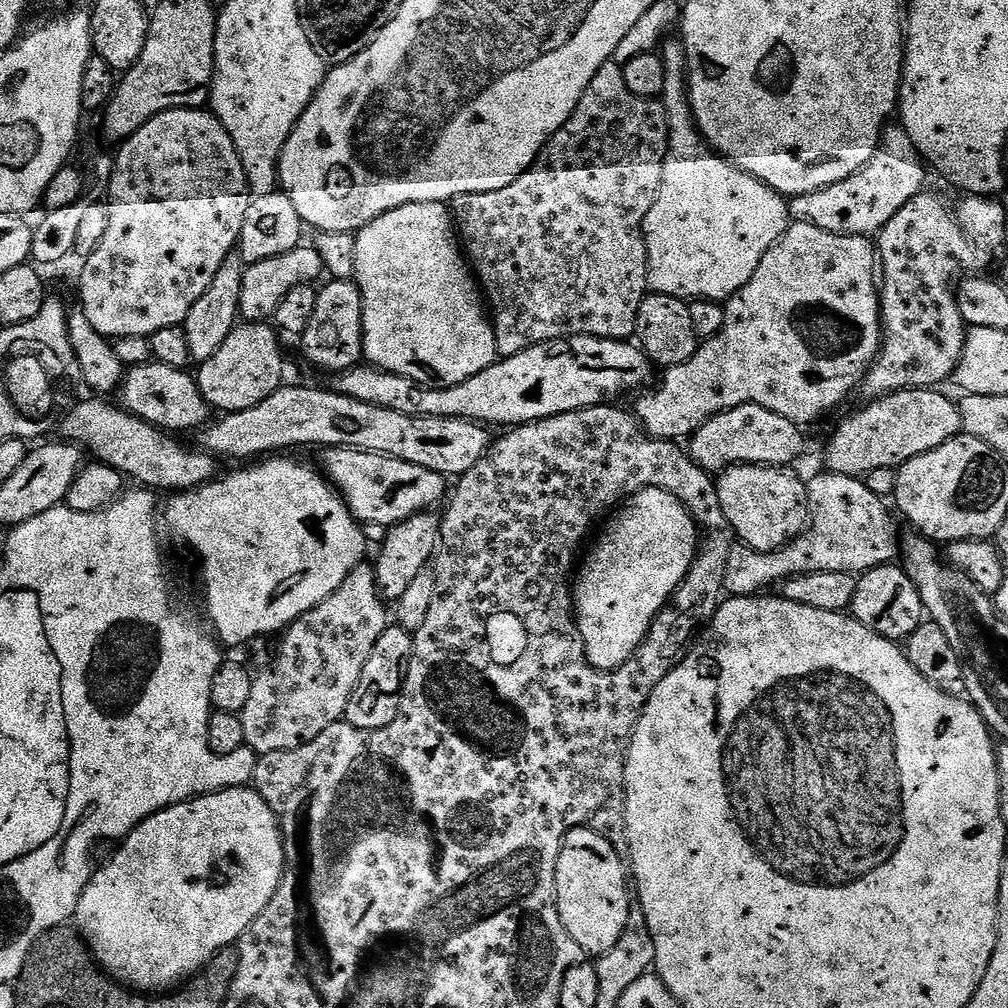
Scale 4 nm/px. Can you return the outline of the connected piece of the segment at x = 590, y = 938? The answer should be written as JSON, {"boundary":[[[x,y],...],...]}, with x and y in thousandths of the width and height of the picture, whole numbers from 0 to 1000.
{"boundary":[[[590,820],[567,821],[558,835],[552,860],[552,902],[558,919],[580,946],[594,950],[609,943],[624,924],[629,906],[625,865],[616,842]]]}

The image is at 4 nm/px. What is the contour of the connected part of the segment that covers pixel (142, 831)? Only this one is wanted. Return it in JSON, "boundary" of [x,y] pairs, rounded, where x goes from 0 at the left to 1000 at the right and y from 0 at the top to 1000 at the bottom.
{"boundary":[[[246,780],[220,782],[168,798],[145,811],[120,837],[100,861],[94,862],[73,909],[80,913],[94,947],[108,961],[123,964],[128,972],[124,973],[131,978],[146,972],[183,974],[193,968],[215,944],[233,938],[246,924],[252,911],[272,891],[282,866],[278,815],[262,791]]]}

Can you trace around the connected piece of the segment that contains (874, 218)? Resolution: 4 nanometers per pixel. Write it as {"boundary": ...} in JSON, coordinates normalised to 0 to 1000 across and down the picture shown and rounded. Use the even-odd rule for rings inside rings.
{"boundary":[[[882,126],[867,157],[843,173],[843,177],[835,177],[835,181],[785,195],[785,217],[840,234],[868,235],[877,227],[879,220],[883,220],[883,216],[887,216],[887,212],[903,200],[903,196],[918,189],[917,178],[921,171],[916,161],[910,144],[906,143],[896,126]]]}

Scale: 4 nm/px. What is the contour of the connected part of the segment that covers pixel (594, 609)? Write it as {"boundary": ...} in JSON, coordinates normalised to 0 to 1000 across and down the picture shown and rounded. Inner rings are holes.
{"boundary":[[[638,484],[636,488],[630,488],[622,499],[610,509],[610,512],[611,517],[596,530],[595,537],[591,540],[591,545],[583,552],[583,557],[581,557],[581,552],[577,563],[574,564],[573,574],[569,579],[571,614],[575,620],[575,628],[579,634],[579,644],[583,650],[583,656],[587,658],[587,662],[596,665],[610,665],[618,661],[619,658],[631,648],[631,642],[639,636],[641,629],[647,624],[647,619],[651,616],[651,611],[660,600],[666,596],[667,590],[671,587],[671,583],[679,575],[685,565],[685,562],[690,553],[690,545],[692,543],[692,521],[690,517],[688,516],[686,508],[680,504],[677,497],[675,497],[673,493],[668,492],[662,484]]]}

